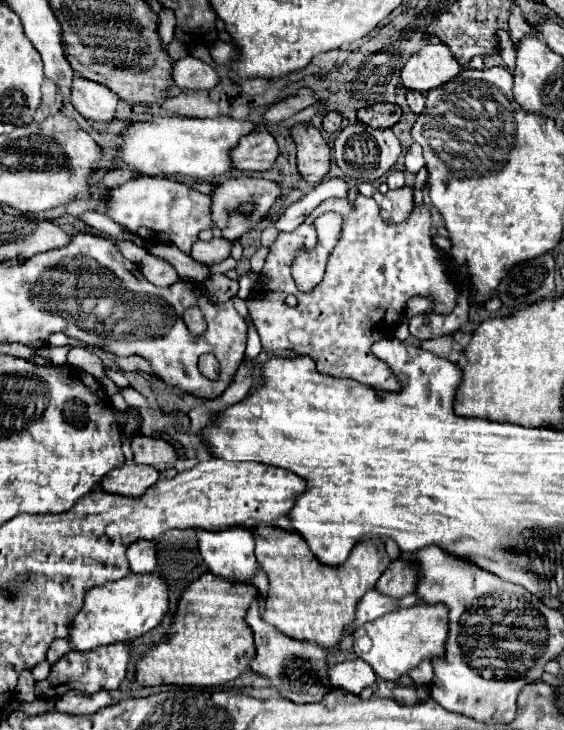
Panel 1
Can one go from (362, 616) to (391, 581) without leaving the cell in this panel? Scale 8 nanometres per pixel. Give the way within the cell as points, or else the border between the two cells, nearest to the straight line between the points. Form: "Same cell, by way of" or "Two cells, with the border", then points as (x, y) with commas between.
Two cells, with the border (376, 588), (377, 592), (383, 593), (383, 596), (390, 596), (393, 597), (395, 600), (401, 600), (402, 597), (408, 596), (410, 593), (415, 593)

